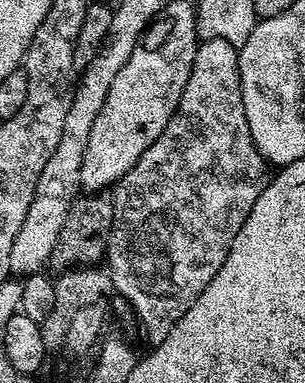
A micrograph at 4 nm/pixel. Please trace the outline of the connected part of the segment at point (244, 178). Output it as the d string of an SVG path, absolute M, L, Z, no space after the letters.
M202 40L196 50L196 62L192 62L192 74L188 78L188 86L184 86L184 94L178 103L177 112L172 114L168 126L160 134L160 138L156 138L156 142L152 142L152 146L148 146L148 150L144 150L144 154L140 154L136 166L132 166L132 170L128 170L128 174L122 176L112 192L114 217L106 241L104 260L105 263L110 263L108 273L113 284L113 291L118 296L122 295L134 307L134 312L138 315L138 320L142 323L142 328L146 331L151 345L164 342L164 338L168 338L168 334L174 329L174 324L191 308L196 302L196 298L200 298L200 294L208 286L208 282L212 282L212 278L216 278L220 266L224 266L224 258L229 254L236 234L240 234L240 226L244 226L252 206L256 206L256 198L260 198L260 194L272 179L271 173L268 174L266 171L268 171L268 165L260 154L256 142L252 140L252 134L248 128L248 118L244 114L238 48L229 44L227 40Z

